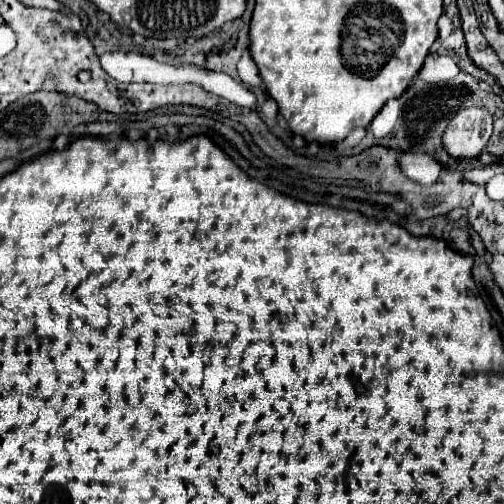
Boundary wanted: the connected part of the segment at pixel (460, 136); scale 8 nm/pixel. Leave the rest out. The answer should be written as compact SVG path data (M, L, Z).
M486 108L460 110L442 136L444 150L458 160L476 158L492 134L492 116Z

